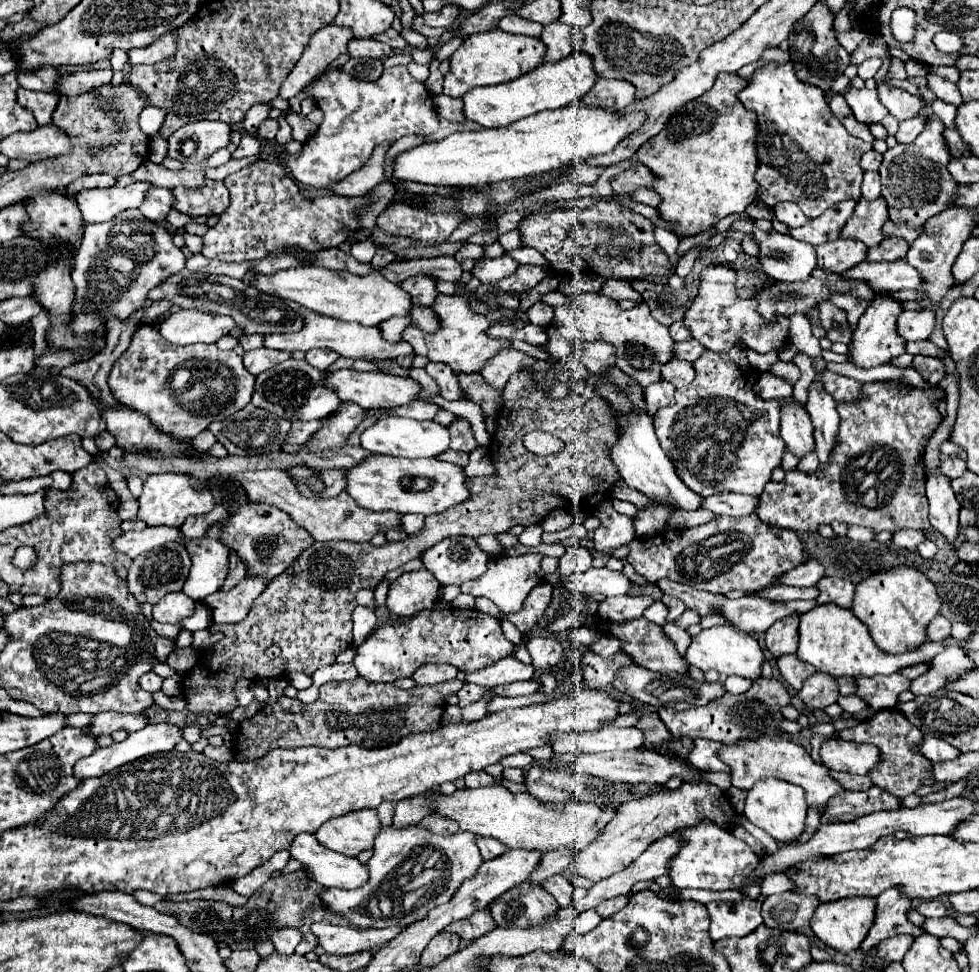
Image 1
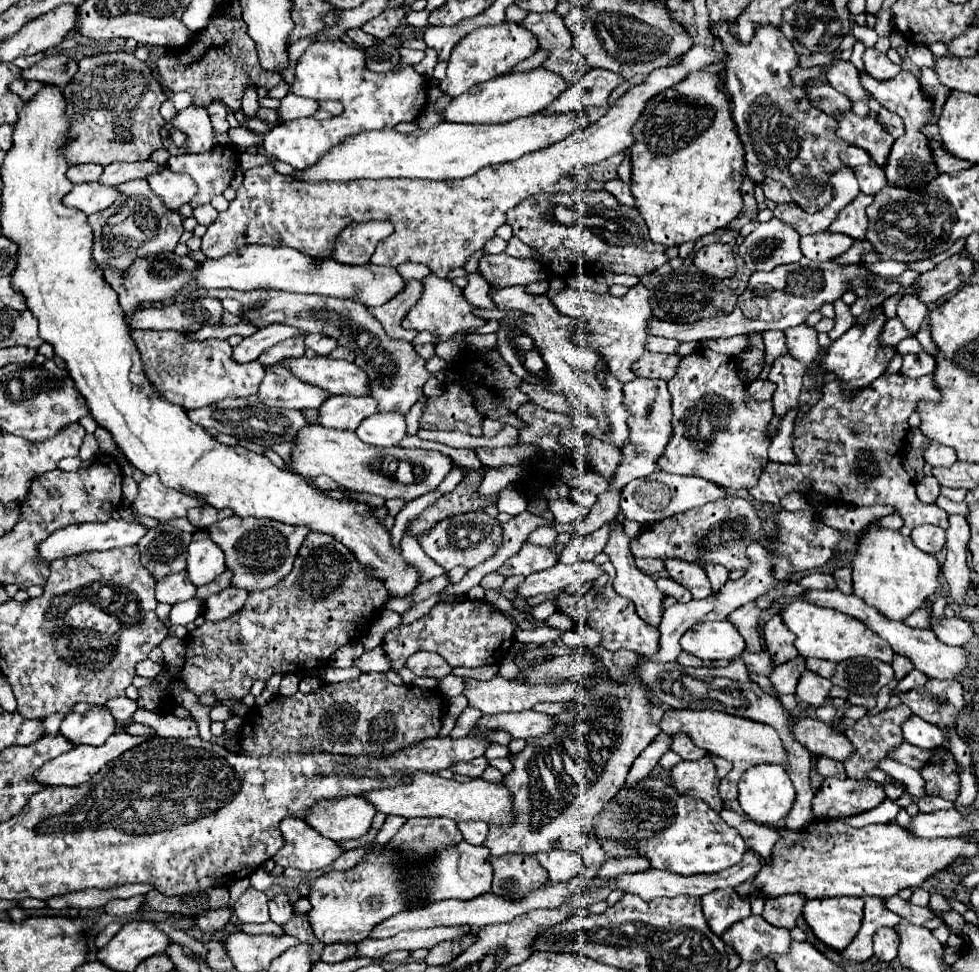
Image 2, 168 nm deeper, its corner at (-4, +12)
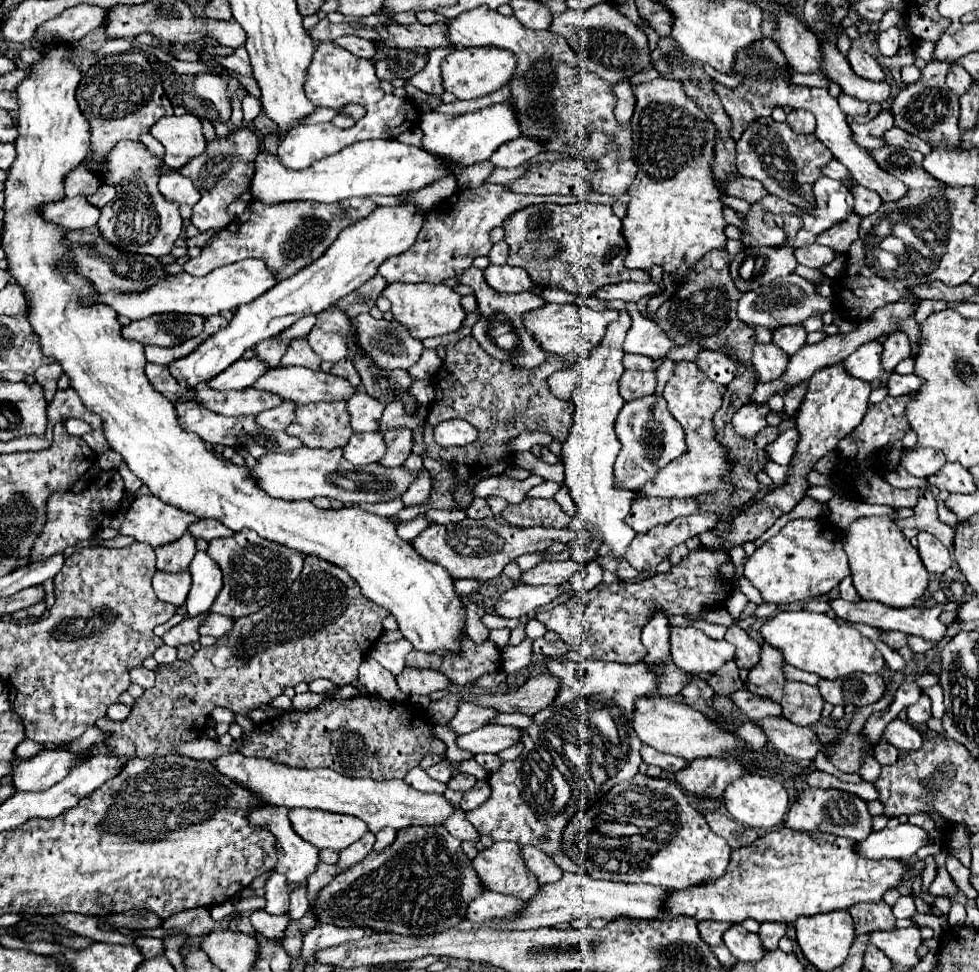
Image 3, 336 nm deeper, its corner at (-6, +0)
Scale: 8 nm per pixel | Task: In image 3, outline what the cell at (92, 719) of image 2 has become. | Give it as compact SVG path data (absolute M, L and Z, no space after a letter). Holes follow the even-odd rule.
M41 750L35 758L21 760L13 766L11 782L15 790L21 792L47 790L65 778L65 774L75 766L75 760L89 756L91 750L87 754L71 754L67 750Z

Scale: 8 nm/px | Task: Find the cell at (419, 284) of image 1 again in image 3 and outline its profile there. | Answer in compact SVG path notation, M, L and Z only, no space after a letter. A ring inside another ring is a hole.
M371 314L357 316L355 340L381 370L409 370L423 352L421 340L407 336L407 332L399 332L397 322L375 320Z

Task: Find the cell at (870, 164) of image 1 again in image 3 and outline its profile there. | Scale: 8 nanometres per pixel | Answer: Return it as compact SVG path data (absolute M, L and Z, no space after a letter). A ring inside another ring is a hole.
M831 160L829 164L823 166L823 176L829 176L829 178L833 178L833 180L843 180L843 178L849 176L849 170L847 170L841 162Z

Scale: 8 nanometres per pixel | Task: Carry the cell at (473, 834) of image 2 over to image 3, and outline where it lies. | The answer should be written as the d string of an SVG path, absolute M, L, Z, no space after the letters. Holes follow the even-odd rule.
M457 808L447 820L445 820L445 824L443 824L445 828L447 828L447 832L449 834L453 834L455 838L459 838L459 840L471 840L471 842L477 842L479 840L479 834L477 834L477 830L475 830L475 826L465 818L465 812L461 810L461 808Z

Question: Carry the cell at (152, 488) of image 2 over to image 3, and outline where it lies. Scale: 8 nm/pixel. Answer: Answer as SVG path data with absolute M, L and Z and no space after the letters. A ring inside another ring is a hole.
M147 494L131 502L125 520L119 526L119 534L133 536L137 542L147 542L157 548L181 538L195 520L193 514Z

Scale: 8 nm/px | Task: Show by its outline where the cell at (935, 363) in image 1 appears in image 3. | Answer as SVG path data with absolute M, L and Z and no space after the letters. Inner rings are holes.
M891 374L889 376L889 382L887 382L887 388L889 388L889 396L903 396L903 394L913 394L921 388L923 380L917 378L915 374L909 374L909 376L901 376L901 374Z

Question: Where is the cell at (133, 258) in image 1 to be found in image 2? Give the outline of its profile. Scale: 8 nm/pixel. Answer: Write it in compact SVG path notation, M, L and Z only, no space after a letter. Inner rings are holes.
M147 180L125 182L121 184L121 192L123 194L107 210L89 216L89 224L93 226L95 234L93 256L101 270L115 266L117 270L125 272L131 262L135 262L135 258L145 258L147 254L157 252L171 252L183 234L181 216L163 206L163 202L151 192Z

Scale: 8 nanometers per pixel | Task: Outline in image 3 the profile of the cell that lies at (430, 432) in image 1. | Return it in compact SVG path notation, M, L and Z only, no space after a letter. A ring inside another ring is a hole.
M359 432L351 436L349 444L343 448L343 456L353 466L365 466L371 462L379 462L385 450L387 446L379 432Z

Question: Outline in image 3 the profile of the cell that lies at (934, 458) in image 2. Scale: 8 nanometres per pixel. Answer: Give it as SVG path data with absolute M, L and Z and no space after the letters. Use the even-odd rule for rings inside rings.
M907 448L899 458L899 466L919 478L933 476L945 464L945 456L933 448Z

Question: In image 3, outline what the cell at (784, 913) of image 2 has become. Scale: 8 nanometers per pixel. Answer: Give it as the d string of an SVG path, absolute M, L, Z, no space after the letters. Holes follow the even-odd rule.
M765 922L765 924L761 924L759 938L761 938L761 942L763 942L763 946L765 946L767 950L775 950L779 938L781 938L785 932L787 932L787 926L785 926L785 924Z

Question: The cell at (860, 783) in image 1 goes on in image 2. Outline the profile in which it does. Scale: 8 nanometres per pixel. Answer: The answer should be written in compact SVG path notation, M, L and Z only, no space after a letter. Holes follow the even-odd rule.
M817 758L817 764L815 764L815 770L825 778L825 776L833 776L833 778L839 778L839 780L845 780L847 778L847 772L845 772L845 766L837 760L831 760L831 758Z

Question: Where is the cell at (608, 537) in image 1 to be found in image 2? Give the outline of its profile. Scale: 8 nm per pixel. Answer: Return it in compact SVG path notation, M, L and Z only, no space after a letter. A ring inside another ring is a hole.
M617 520L601 526L599 530L595 530L593 534L589 536L575 536L565 548L563 552L559 554L559 562L563 564L575 564L575 562L581 562L581 560L593 560L597 554L603 552L603 546L607 544L607 538L609 538L609 530L613 526L619 526Z

